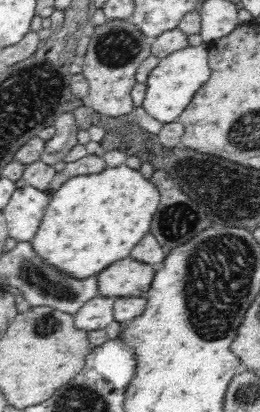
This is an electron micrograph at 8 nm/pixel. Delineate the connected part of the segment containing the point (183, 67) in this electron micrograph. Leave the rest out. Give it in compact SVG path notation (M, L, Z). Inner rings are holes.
M208 45L190 46L177 50L167 57L159 59L159 64L150 72L147 79L146 96L143 107L148 115L163 124L177 121L192 102L192 97L210 78L211 68L208 64Z

